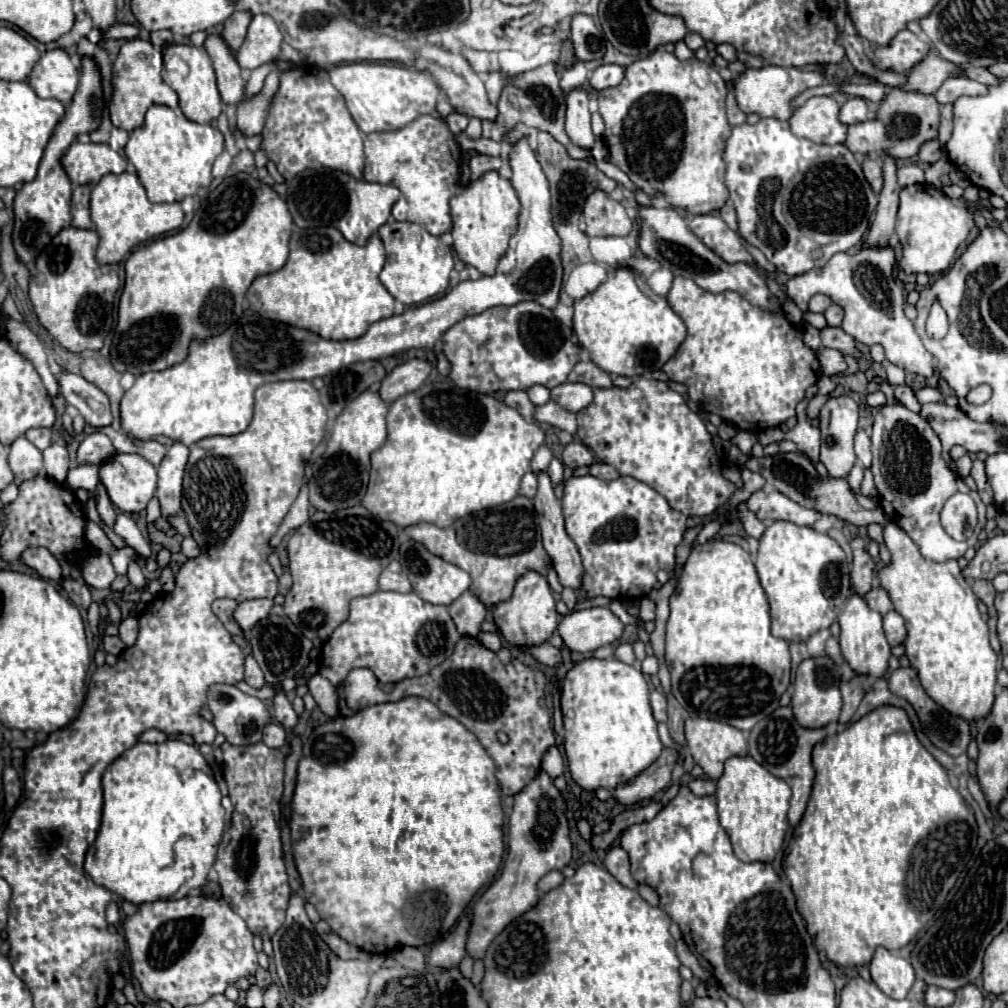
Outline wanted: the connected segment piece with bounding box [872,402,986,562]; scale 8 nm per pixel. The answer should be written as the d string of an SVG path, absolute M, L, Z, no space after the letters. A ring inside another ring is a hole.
M900 402L882 406L874 416L872 454L872 474L880 496L880 506L886 512L888 520L906 530L906 534L920 546L924 558L934 562L962 558L966 548L976 544L978 532L986 524L986 506L980 502L980 496L972 492L962 482L962 478L944 464L940 456L940 440L932 432L930 424ZM956 492L968 492L978 506L978 526L974 530L974 536L964 542L956 542L954 538L950 538L940 524L940 510L944 502Z

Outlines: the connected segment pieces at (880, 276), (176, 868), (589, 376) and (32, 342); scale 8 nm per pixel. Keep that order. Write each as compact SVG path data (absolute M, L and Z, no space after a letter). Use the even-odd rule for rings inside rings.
M866 248L858 254L846 254L838 252L834 254L824 266L808 270L804 274L792 276L786 282L788 296L800 306L802 312L808 310L808 300L814 294L826 294L832 298L832 302L840 304L846 312L844 316L844 332L848 332L852 338L860 340L862 344L882 344L886 350L886 358L904 368L906 372L914 372L920 376L930 378L934 374L932 354L924 348L920 336L914 330L912 320L904 314L904 296L902 288L892 282L892 264L894 264L894 250L876 250ZM862 264L862 288L858 286L858 270ZM874 266L874 268L868 268Z
M168 740L164 744L138 742L106 768L102 788L102 824L84 862L86 874L98 886L104 886L132 904L144 904L164 898L184 898L190 888L202 888L206 884L224 832L224 808L214 774L198 748L180 740Z
M578 362L568 376L570 382L584 382L592 388L612 388L612 378L594 362Z
M2 316L2 318L6 322L6 330L8 330L6 338L12 344L12 348L16 348L16 352L20 352L22 356L26 356L34 364L34 368L40 374L40 378L42 378L48 394L52 398L56 398L60 394L60 386L58 386L58 380L52 376L52 372L48 368L48 358L46 358L44 346L38 340L38 336L26 324L16 322L16 320L8 318L8 316Z

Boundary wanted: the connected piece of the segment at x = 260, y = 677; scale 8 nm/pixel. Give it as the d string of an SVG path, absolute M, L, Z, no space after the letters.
M246 656L246 678L244 678L250 686L254 686L254 688L262 688L264 686L264 674L262 674L262 670L260 670L260 666L256 664L256 660L254 660L254 656Z

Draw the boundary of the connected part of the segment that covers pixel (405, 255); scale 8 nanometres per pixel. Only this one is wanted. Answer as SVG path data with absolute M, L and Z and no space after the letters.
M388 220L380 230L380 238L384 238L384 246L388 252L384 270L380 272L382 284L388 288L388 292L402 304L422 304L430 298L444 294L448 288L450 272L454 268L452 252L438 236L432 236L424 228L412 222L396 222Z

